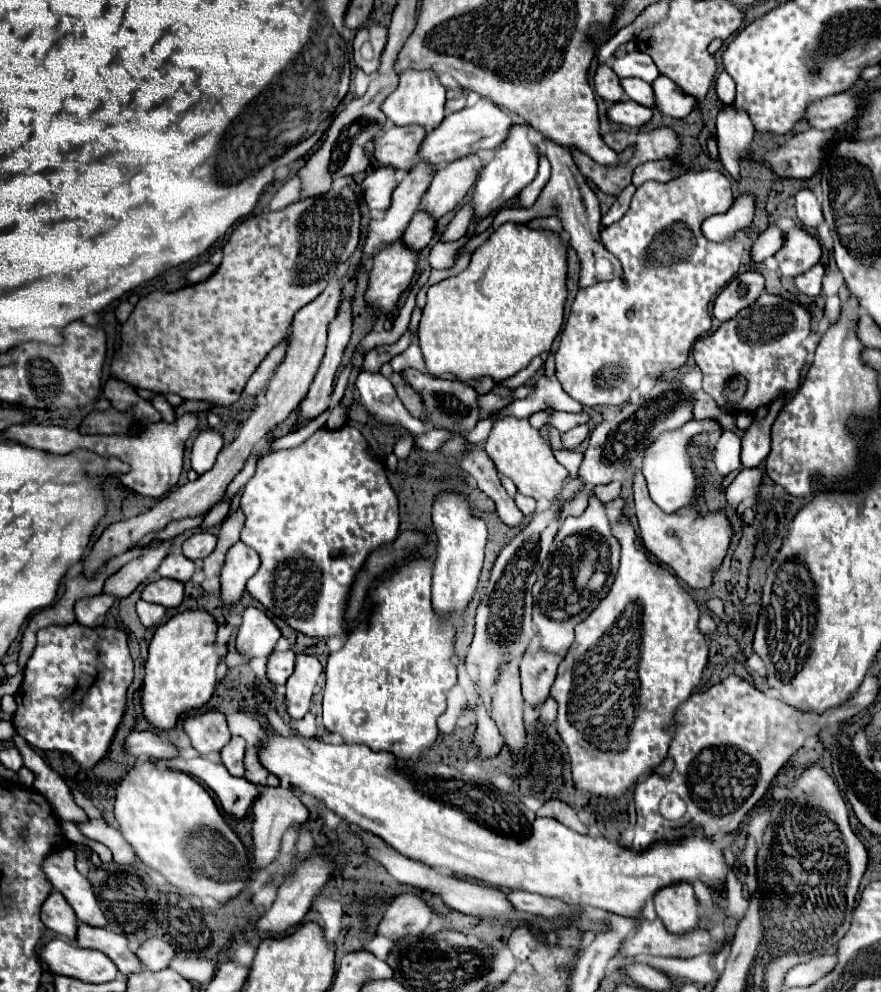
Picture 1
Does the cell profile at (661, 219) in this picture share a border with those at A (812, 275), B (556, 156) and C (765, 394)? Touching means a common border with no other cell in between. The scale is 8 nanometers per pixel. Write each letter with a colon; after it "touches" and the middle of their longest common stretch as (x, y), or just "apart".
A: apart
B: touches (613, 255)
C: touches (695, 342)

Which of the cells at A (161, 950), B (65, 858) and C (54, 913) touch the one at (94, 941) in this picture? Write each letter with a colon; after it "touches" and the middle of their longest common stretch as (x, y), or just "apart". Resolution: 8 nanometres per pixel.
A: touches (139, 960)
B: touches (91, 924)
C: touches (75, 929)

